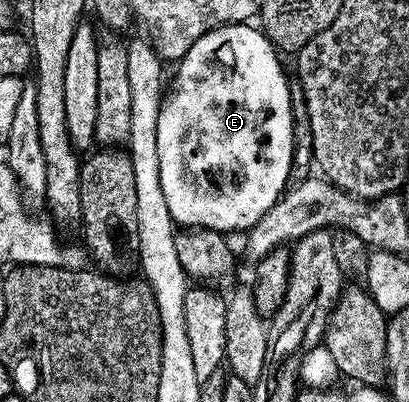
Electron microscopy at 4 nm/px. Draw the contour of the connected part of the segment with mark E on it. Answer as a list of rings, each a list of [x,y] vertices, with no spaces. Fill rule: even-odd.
[[[249,23],[223,24],[221,28],[213,28],[205,32],[201,38],[187,50],[177,65],[178,73],[174,76],[174,85],[169,85],[165,93],[162,109],[158,115],[156,126],[156,150],[160,154],[160,190],[164,190],[164,202],[168,202],[168,210],[172,214],[175,225],[186,230],[211,228],[213,232],[227,234],[251,228],[261,216],[275,204],[278,197],[286,189],[289,162],[292,160],[292,106],[289,104],[288,73],[282,69],[278,61],[279,53],[270,43],[266,33]]]

